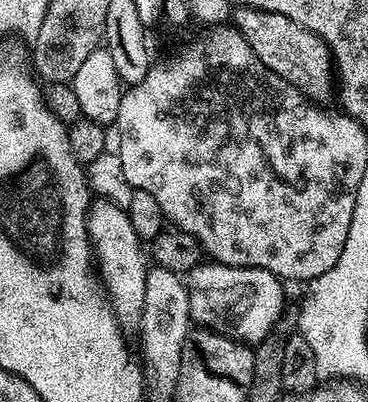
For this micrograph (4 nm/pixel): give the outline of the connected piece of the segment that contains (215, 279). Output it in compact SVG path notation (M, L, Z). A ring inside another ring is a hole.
M201 261L195 269L188 272L186 282L192 323L209 331L216 331L220 335L228 335L231 339L237 339L239 343L259 345L268 334L274 331L276 327L274 325L284 311L285 284L266 269L228 267L224 263Z

